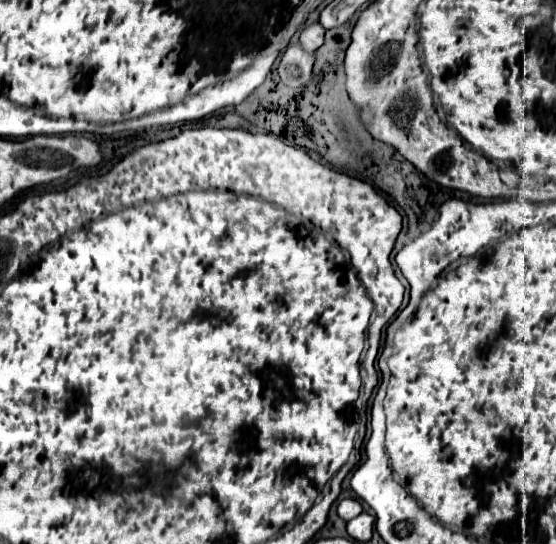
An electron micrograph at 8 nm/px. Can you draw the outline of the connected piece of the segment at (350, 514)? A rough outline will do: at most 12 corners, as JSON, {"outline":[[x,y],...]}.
{"outline":[[344,499],[338,505],[338,515],[344,521],[362,513],[356,499]]}

